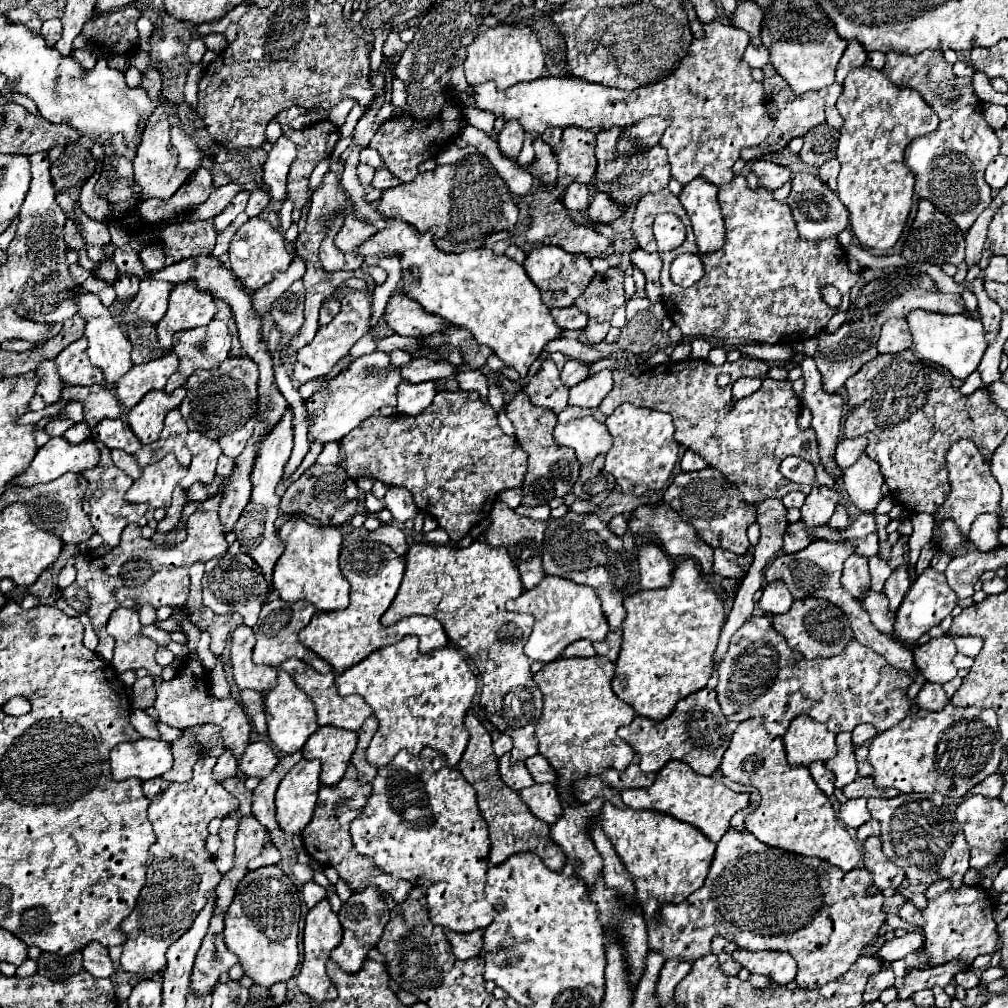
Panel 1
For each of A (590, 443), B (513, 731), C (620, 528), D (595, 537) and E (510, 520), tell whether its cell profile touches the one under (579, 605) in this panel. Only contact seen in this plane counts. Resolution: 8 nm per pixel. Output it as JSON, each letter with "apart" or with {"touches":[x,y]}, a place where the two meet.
{"A":"apart","B":{"touches":[522,612]},"C":"apart","D":{"touches":[590,588]},"E":{"touches":[534,585]}}

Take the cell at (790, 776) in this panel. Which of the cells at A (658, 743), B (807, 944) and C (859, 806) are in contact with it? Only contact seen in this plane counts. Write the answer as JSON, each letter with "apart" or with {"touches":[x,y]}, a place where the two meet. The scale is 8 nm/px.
{"A":{"touches":[726,749]},"B":{"touches":[797,853]},"C":{"touches":[840,820]}}

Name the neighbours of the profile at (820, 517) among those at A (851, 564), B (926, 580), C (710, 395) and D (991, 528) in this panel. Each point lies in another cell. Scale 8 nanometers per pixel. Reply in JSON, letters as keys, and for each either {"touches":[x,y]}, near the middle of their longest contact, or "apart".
{"A":"apart","B":"apart","C":{"touches":[824,486]},"D":"apart"}

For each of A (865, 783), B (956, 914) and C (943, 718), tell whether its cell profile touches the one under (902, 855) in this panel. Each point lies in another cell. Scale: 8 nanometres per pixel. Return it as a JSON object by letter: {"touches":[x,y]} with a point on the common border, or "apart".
{"A":{"touches":[883,797]},"B":{"touches":[946,880]},"C":{"touches":[932,792]}}

